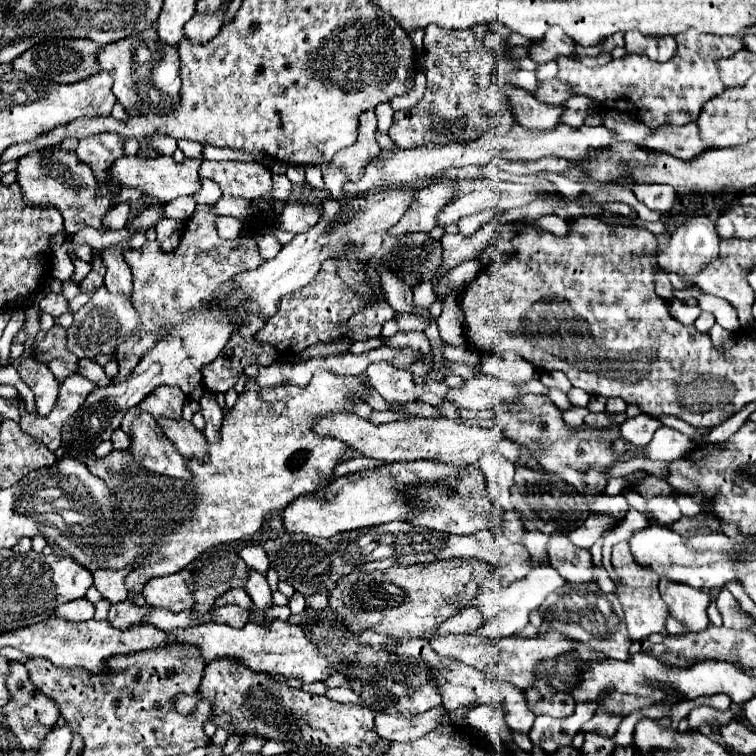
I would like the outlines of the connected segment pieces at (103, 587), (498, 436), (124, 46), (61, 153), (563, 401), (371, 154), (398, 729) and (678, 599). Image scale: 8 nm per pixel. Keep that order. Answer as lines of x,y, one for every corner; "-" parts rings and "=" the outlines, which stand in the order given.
97,570
93,572
95,578
95,588
101,592
103,598
107,598
109,602
117,604
127,600
127,586
125,586
125,578
127,578
127,570
123,572
111,572
111,570
=
357,414
353,416
331,416
331,420
319,420
319,426
315,426
315,432
335,436
337,440
343,440
351,444
355,454
359,456
369,456
369,458
379,458
385,462
409,462
409,460
443,460
451,464
477,464
477,460
485,454
499,452
511,460
517,462
521,452
517,442
509,442
507,438
503,440
503,432
499,426
493,426
491,430
483,430
477,426
467,426
467,424
457,424
447,418
415,418
415,420
401,420
401,422
389,422
389,424
371,424
369,420
359,418
=
155,28
143,30
131,40
121,40
119,44
107,44
99,50
99,66
107,70
113,78
113,94
127,110
137,110
141,116
149,114
171,114
177,110
179,102
171,102
171,96
161,90
161,86
181,86
181,62
177,46
161,42
=
51,146
23,156
17,162
17,184
21,186
21,194
29,206
57,208
65,220
65,230
71,234
79,232
85,226
93,226
97,230
101,228
101,218
113,206
115,196
111,196
111,200
95,200
95,184
99,182
93,176
93,170
77,160
75,152
=
549,389
546,396
549,398
549,400
551,400
551,402
553,402
553,404
555,404
558,408
562,410
567,410
572,406
568,400
566,393
558,389
=
367,110
363,112
363,118
359,118
359,136
357,142
349,148
343,148
339,154
335,154
333,164
337,166
345,166
351,182
357,182
363,174
367,164
381,156
381,146
375,140
377,134
377,114
375,110
=
443,706
431,708
419,714
415,720
405,720
393,714
379,714
379,716
375,714
375,730
381,738
387,738
391,742
409,742
431,732
439,724
443,712
445,712
=
667,578
659,580
659,592
665,604
671,608
671,616
685,624
689,632
701,632
707,628
707,604
709,596
703,590
695,590
681,582
671,582

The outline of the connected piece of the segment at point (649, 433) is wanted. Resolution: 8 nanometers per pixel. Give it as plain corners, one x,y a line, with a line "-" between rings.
639,414
635,418
627,418
621,426
621,436
635,444
635,446
647,446
653,438
653,432
661,426
661,422
653,416
647,414

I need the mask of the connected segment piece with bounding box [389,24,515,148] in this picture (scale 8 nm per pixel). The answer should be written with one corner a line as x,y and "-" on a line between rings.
477,24
477,26
467,28
467,30
443,30
439,26
425,28
423,46
425,46
425,60
427,60
427,70
425,70
427,90
425,90
423,100
417,102
411,110
395,112
389,136
397,144
397,148
417,148
417,146
427,146
427,144
441,146
441,144
451,144
451,142
475,140
475,138
485,134
485,112
491,112
491,108
495,108
497,102
501,102
501,106
499,106
501,122
497,122
497,126
507,124
507,128
509,128
515,124
515,118
507,116
509,100
507,100
507,96
503,98
503,94
499,94
501,90
495,84
497,76
493,72
495,72
499,58
495,56
495,50
485,48
485,44
483,44
485,34
487,34
485,24

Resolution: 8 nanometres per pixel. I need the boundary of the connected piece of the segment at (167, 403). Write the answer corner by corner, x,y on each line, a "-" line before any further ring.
159,386
155,388
141,404
127,410
127,414
121,420
121,430
131,436
131,424
139,412
151,412
155,418
181,418
183,404
187,402
187,394
183,394
181,388
175,386

